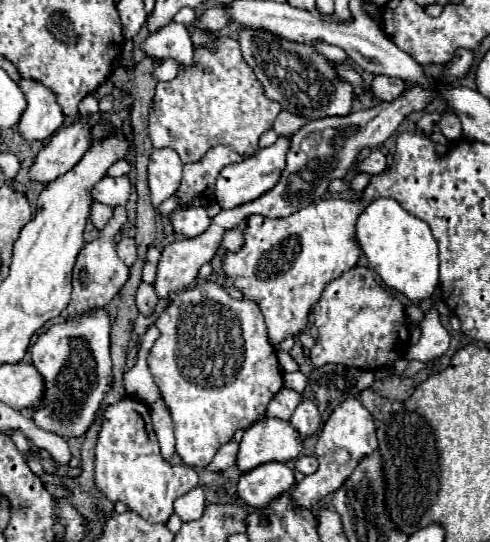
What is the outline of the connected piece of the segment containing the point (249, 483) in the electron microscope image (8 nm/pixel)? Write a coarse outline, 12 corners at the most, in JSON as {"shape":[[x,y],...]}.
{"shape":[[266,462],[240,476],[238,498],[260,508],[294,486],[294,470]]}

